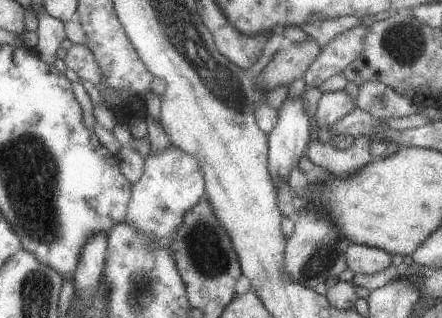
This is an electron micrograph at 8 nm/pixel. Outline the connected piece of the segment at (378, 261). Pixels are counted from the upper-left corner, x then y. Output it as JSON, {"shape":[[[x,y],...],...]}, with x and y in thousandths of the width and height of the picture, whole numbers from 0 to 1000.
{"shape":[[[790,767],[776,799],[783,836],[803,862],[846,862],[885,833],[880,792],[828,770]]]}

